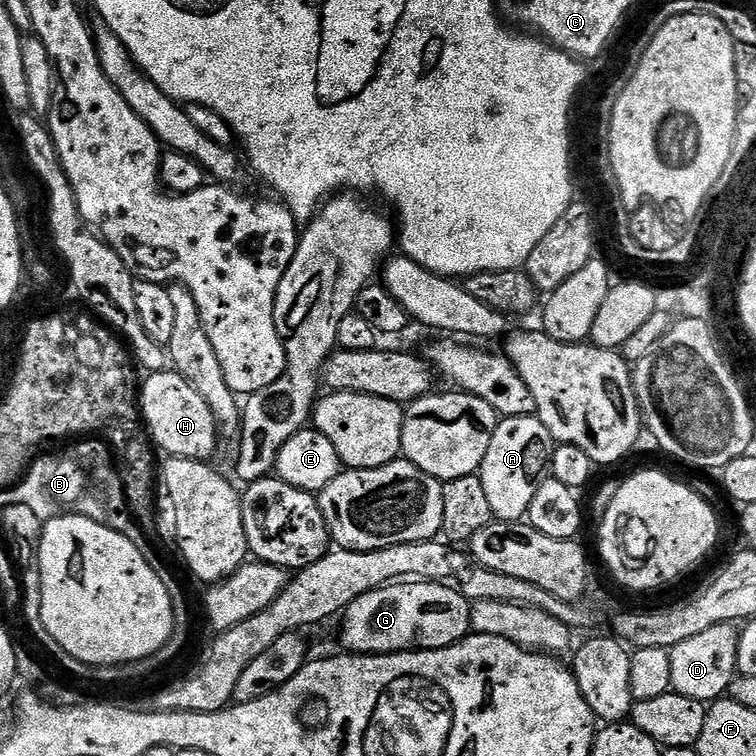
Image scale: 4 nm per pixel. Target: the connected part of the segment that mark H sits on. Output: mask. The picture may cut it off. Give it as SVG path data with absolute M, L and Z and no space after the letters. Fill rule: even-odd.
M175 370L154 372L147 379L139 389L138 399L151 443L159 451L161 448L168 452L164 454L169 457L211 461L216 452L218 425L206 398L202 398L202 394L198 394L198 390L194 390L194 386Z

